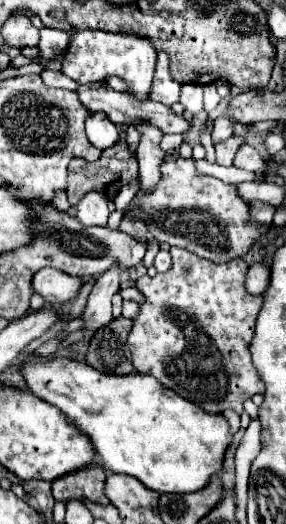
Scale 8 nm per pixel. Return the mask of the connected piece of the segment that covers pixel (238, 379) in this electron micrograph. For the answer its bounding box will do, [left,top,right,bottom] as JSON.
[129,248,265,412]

